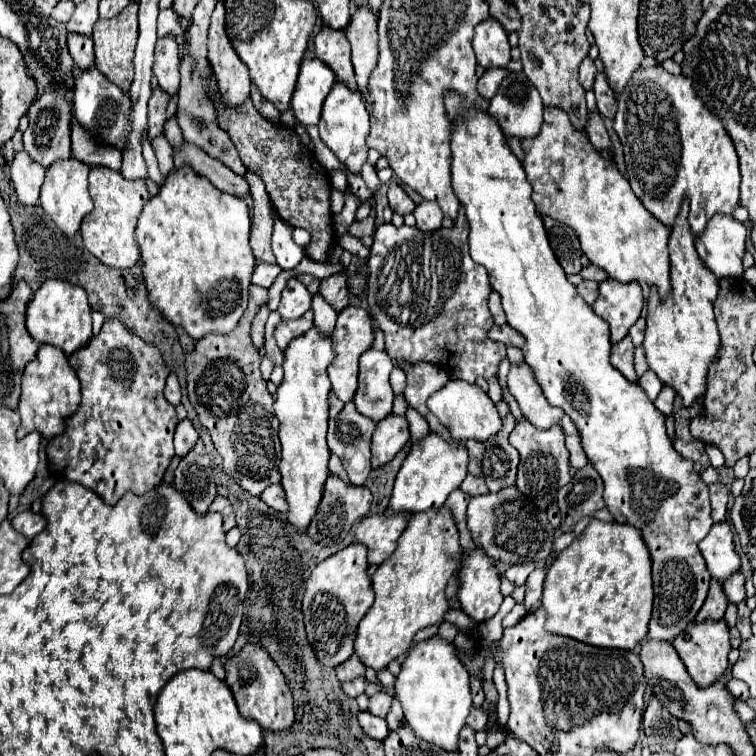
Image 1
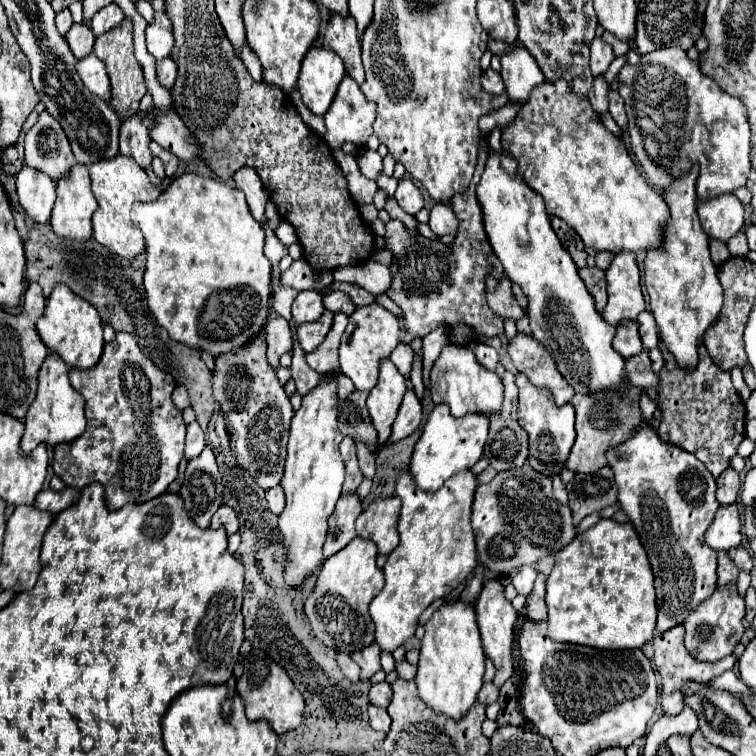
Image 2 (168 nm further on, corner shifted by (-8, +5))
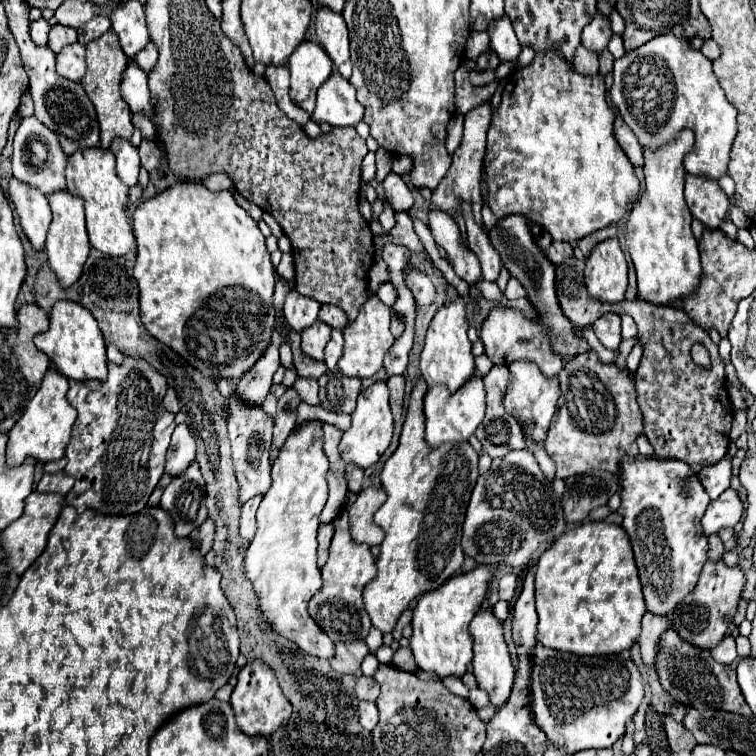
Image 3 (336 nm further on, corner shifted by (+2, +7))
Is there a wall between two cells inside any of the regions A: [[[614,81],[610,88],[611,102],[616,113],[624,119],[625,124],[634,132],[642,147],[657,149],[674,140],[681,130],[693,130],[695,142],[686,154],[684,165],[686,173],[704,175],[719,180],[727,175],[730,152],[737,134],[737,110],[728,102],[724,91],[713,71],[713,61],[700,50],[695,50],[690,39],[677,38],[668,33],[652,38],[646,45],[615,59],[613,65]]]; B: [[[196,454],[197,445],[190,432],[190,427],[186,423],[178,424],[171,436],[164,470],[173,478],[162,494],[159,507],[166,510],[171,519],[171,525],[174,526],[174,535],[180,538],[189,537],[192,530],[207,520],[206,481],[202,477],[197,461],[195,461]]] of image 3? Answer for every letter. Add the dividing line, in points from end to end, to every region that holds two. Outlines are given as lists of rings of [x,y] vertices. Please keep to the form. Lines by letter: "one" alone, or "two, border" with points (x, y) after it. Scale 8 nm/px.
A: one
B: two, border (195, 461), (179, 476), (173, 477)

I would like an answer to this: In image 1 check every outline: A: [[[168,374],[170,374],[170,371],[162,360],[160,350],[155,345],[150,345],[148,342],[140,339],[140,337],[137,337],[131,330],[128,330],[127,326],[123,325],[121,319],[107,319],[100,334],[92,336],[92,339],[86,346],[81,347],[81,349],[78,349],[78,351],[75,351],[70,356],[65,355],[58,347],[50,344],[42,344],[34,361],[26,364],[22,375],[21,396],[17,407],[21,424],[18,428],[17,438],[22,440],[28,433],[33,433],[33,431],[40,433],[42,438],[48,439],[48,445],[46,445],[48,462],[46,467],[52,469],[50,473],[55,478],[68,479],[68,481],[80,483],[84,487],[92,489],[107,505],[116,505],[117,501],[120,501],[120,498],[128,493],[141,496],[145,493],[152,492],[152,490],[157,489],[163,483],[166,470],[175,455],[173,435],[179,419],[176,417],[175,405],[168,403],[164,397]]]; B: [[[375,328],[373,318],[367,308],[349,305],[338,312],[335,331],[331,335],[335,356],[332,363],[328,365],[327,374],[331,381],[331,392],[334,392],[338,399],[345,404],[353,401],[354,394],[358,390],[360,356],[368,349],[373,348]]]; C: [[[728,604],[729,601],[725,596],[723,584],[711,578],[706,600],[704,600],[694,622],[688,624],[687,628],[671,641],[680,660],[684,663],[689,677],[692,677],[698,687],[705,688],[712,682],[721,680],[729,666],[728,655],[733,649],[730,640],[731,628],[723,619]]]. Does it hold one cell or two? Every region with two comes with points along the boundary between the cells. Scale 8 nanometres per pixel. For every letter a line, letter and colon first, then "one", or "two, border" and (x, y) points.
A: two, border (67, 356), (67, 363), (79, 382), (80, 402), (66, 420), (64, 431), (48, 440)
B: one
C: two, border (722, 619), (706, 619), (694, 622)

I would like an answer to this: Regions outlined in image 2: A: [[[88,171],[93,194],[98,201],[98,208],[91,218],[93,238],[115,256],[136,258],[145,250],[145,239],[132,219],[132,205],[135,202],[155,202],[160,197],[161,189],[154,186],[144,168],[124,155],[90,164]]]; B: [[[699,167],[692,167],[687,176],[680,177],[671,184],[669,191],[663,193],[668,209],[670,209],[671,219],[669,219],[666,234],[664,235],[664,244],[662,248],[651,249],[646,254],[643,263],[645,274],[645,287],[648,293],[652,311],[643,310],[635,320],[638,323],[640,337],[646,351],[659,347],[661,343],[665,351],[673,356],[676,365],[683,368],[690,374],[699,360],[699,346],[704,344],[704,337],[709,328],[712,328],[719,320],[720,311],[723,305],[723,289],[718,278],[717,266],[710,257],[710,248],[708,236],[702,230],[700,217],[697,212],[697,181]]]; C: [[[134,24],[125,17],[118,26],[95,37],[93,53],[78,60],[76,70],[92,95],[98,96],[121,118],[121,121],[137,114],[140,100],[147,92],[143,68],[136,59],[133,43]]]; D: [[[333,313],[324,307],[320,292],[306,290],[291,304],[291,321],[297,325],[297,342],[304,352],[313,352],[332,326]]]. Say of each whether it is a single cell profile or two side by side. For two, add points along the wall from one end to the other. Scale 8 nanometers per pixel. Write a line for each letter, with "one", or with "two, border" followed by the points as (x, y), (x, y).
A: one
B: two, border (652, 311), (656, 327), (659, 342)
C: two, border (93, 52), (102, 62), (107, 72), (111, 104)
D: two, border (325, 309), (318, 319), (304, 321), (297, 325)

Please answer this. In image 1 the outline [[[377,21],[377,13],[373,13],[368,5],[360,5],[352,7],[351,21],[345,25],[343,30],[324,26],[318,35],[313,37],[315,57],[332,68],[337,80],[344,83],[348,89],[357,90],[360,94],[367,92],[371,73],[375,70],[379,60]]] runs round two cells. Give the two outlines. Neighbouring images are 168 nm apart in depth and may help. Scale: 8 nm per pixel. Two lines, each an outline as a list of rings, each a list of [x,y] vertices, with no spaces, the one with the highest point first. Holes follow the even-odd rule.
[[[368,5],[352,7],[352,18],[343,31],[351,45],[351,61],[357,81],[358,92],[367,92],[371,73],[379,60],[377,13]]]
[[[324,26],[313,38],[315,57],[332,68],[337,80],[344,83],[348,89],[358,90],[351,61],[351,45],[344,31]]]

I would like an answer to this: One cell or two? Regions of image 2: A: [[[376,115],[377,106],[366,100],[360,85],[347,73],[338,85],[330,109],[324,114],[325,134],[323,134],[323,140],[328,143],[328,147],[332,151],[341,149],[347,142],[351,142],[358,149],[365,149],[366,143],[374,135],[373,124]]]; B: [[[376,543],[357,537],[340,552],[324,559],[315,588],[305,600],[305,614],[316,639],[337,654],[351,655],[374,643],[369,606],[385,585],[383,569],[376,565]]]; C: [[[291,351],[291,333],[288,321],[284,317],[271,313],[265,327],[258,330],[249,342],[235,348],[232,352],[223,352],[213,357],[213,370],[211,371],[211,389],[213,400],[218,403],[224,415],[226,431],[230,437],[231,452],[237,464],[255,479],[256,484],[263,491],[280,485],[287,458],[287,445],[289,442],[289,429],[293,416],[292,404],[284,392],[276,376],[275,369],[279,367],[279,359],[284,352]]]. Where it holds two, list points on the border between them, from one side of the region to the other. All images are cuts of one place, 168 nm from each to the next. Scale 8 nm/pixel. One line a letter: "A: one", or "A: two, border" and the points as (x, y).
A: one
B: one
C: two, border (263, 328), (266, 359), (275, 368)

